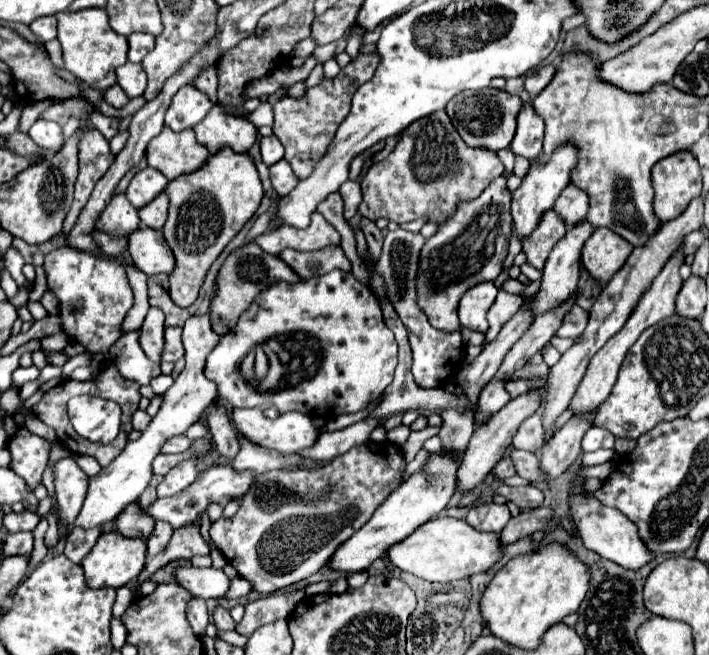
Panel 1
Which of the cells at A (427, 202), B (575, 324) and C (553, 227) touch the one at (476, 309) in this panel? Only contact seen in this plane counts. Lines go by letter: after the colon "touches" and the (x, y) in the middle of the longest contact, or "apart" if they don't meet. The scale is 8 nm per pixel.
A: apart
B: apart
C: apart

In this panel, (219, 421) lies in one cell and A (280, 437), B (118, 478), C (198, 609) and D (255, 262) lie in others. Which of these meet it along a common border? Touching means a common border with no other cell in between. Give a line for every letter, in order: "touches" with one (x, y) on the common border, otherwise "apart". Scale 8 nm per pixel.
A: touches (233, 426)
B: touches (208, 406)
C: apart
D: apart

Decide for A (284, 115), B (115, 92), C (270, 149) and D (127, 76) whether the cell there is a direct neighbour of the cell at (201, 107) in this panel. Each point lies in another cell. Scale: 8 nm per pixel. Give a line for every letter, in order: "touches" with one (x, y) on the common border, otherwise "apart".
A: apart
B: apart
C: apart
D: apart

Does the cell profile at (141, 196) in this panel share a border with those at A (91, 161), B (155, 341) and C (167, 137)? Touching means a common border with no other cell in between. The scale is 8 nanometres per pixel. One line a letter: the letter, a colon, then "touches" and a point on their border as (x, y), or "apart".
A: apart
B: apart
C: touches (159, 171)

